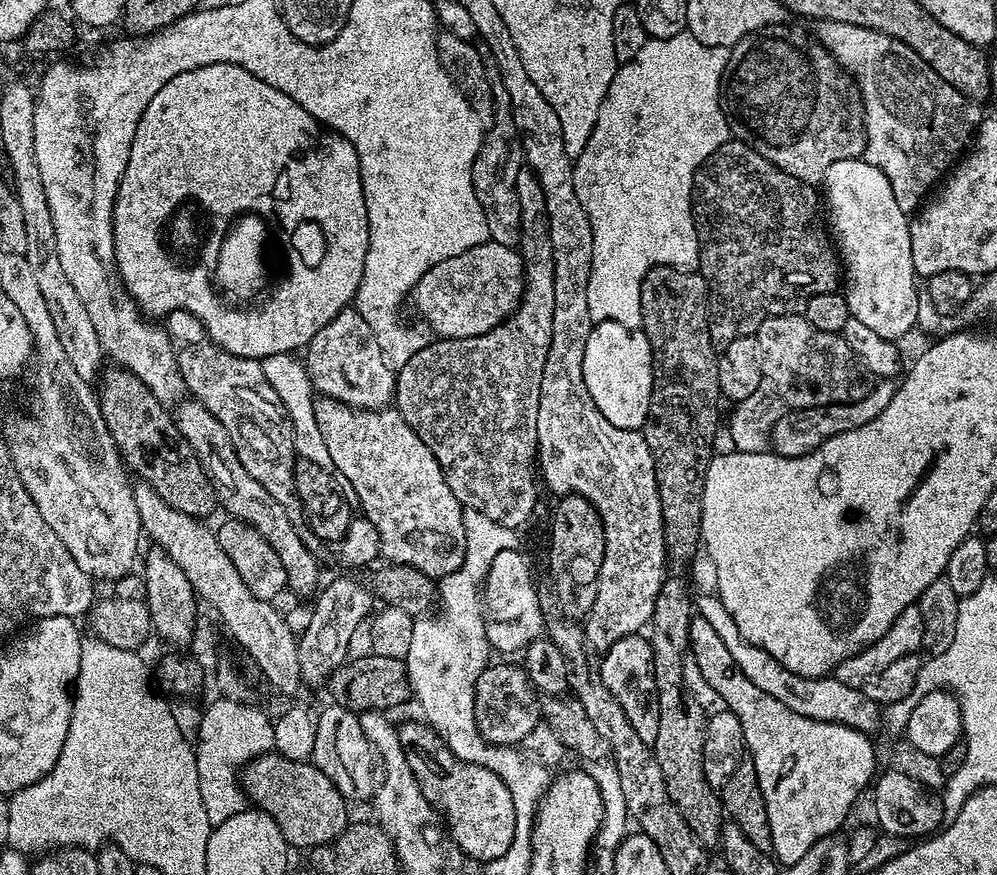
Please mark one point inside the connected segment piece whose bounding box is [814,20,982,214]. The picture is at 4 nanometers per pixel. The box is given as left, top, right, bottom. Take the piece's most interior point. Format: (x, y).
(916, 126)

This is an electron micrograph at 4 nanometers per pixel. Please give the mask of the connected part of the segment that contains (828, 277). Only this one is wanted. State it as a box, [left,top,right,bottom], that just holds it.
[690,138,842,349]

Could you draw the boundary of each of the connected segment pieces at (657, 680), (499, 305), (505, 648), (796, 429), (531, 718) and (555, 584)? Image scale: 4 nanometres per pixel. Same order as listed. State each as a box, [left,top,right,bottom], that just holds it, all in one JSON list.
[[650,575,722,846],[410,238,523,340],[482,550,545,653],[770,379,896,456],[474,663,542,746],[548,496,604,621]]

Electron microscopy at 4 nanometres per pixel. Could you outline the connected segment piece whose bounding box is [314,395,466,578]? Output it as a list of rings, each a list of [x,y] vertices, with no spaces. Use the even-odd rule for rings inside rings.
[[[317,395],[314,418],[334,462],[335,475],[350,492],[352,487],[359,511],[378,530],[380,556],[389,565],[413,567],[433,578],[458,571],[466,554],[465,509],[454,498],[454,490],[450,490],[430,446],[414,434],[397,408],[352,408]]]

